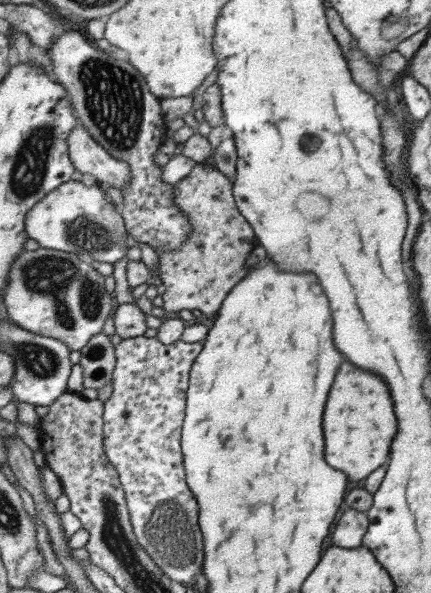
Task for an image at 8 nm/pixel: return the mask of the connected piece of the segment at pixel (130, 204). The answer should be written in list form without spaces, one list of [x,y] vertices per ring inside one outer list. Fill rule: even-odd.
[[[63,31],[47,48],[46,54],[53,64],[52,71],[57,82],[67,91],[73,113],[78,122],[89,132],[89,136],[97,141],[113,158],[128,164],[130,179],[121,188],[122,202],[117,207],[124,222],[125,232],[136,244],[147,244],[151,250],[177,250],[187,240],[191,227],[187,217],[173,205],[172,185],[165,184],[162,179],[162,166],[153,163],[153,154],[165,138],[165,121],[160,111],[160,99],[149,92],[145,79],[127,61],[116,60],[107,55],[107,51],[98,49],[87,43],[77,31]]]

